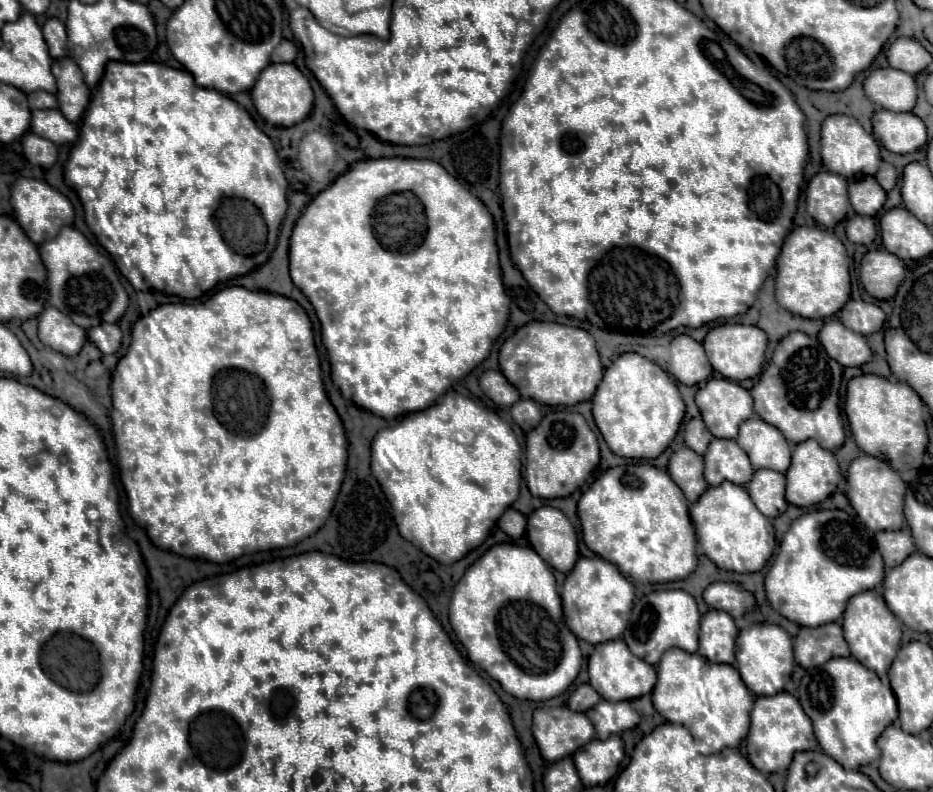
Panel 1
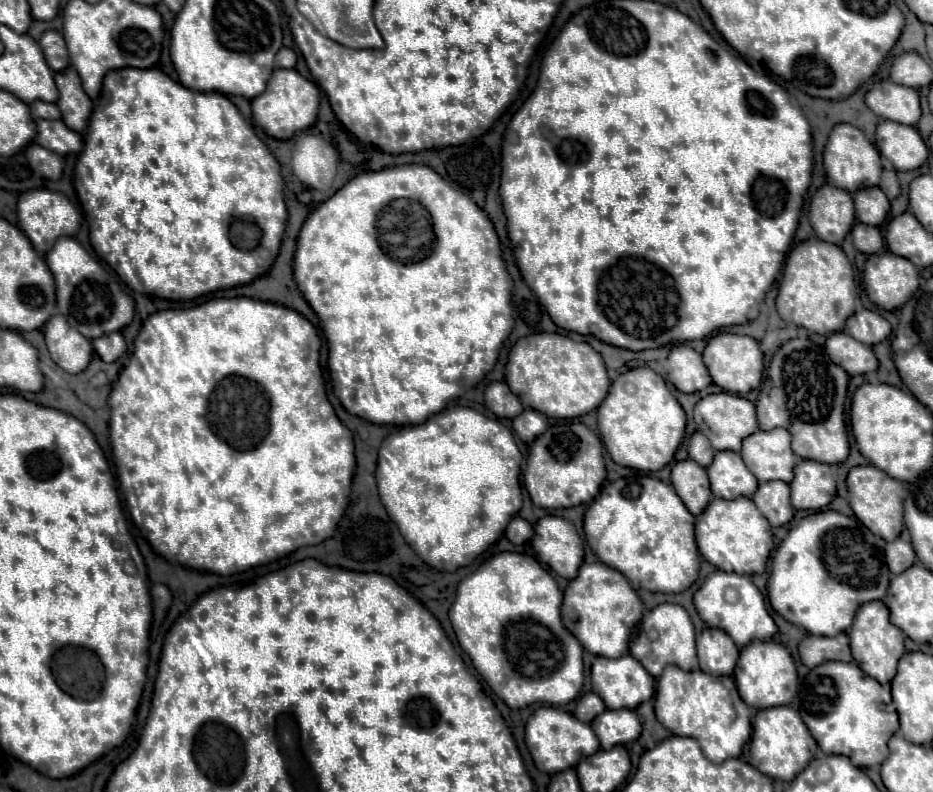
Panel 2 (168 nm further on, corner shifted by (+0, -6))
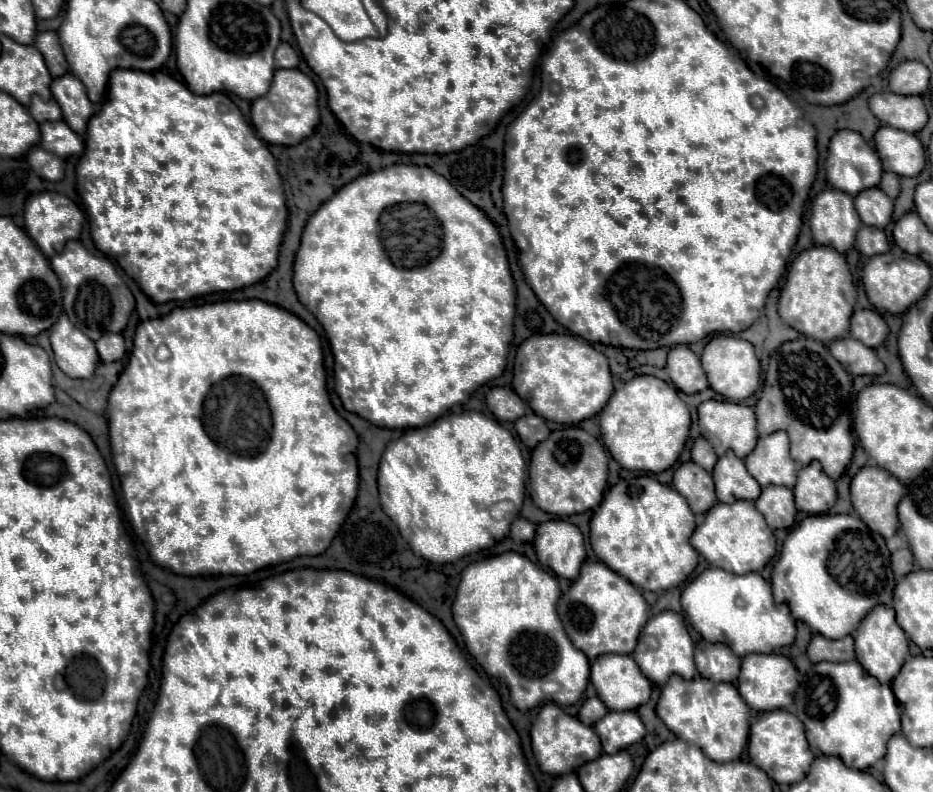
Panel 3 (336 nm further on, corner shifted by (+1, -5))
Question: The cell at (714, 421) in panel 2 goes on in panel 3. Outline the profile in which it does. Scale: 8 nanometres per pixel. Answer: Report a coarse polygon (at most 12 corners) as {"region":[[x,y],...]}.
{"region":[[731,401],[699,405],[715,453],[745,457],[757,443],[755,411]]}

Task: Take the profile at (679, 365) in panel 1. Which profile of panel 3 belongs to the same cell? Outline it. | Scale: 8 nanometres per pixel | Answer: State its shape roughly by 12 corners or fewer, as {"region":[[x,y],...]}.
{"region":[[671,347],[665,371],[683,393],[709,387],[699,357]]}

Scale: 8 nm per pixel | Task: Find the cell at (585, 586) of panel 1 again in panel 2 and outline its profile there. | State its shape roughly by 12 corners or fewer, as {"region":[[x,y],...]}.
{"region":[[580,566],[560,608],[590,654],[620,658],[644,604],[624,574]]}

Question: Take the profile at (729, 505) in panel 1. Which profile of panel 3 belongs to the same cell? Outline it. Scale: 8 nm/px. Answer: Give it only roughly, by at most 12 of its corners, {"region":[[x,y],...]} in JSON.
{"region":[[753,501],[715,503],[693,547],[745,575],[775,555]]}

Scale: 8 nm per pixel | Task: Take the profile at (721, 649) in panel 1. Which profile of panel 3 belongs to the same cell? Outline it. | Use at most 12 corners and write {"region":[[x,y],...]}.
{"region":[[699,641],[695,665],[711,681],[733,683],[741,659],[725,643]]}

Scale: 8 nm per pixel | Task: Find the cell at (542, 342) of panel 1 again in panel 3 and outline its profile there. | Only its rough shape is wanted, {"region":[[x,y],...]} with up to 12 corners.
{"region":[[571,335],[517,347],[513,389],[539,417],[597,415],[607,357]]}

